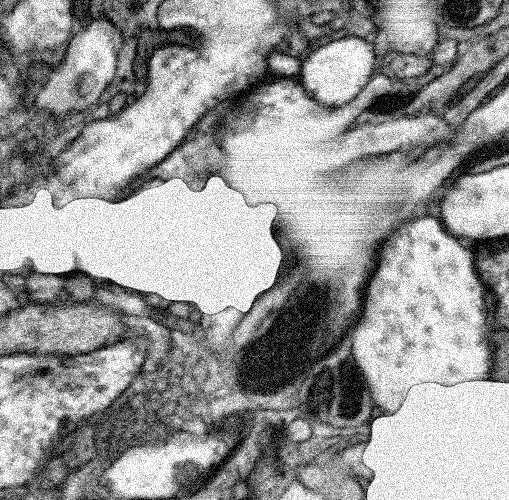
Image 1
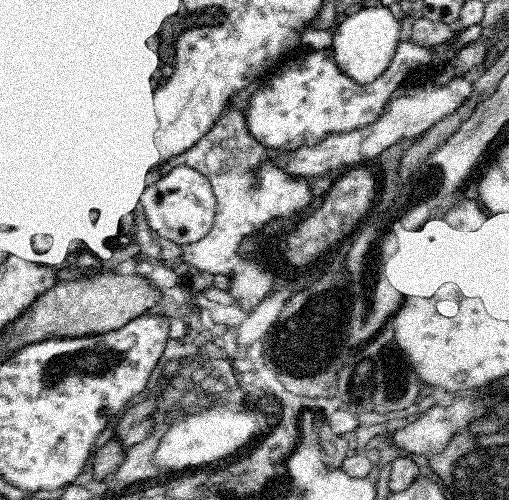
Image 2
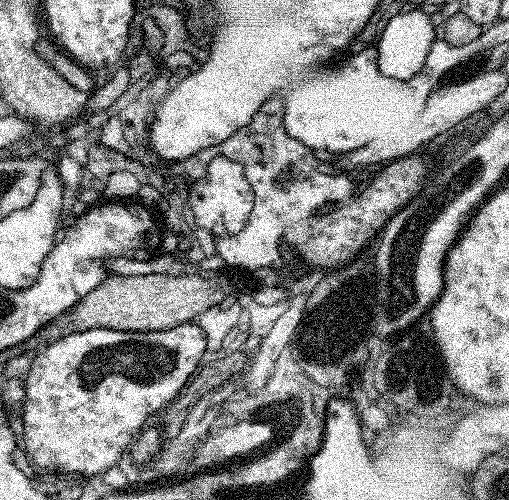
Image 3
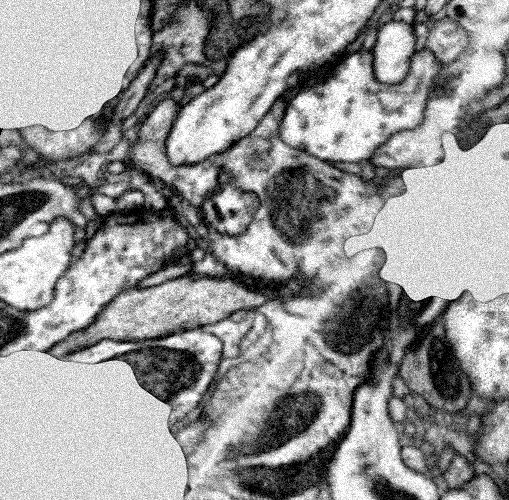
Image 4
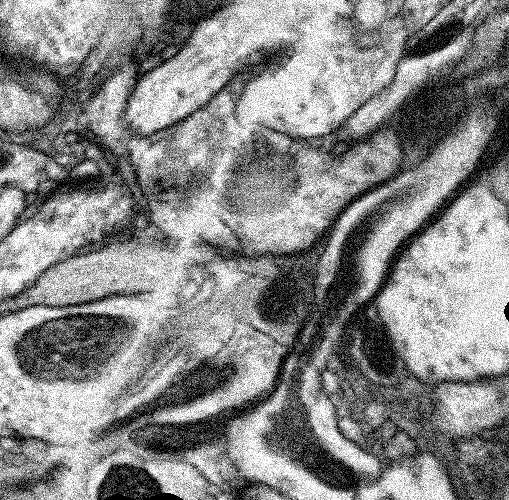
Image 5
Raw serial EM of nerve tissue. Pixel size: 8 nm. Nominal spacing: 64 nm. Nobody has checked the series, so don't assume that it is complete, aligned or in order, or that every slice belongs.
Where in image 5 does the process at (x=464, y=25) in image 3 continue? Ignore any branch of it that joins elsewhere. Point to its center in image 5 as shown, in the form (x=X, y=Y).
(x=422, y=4)

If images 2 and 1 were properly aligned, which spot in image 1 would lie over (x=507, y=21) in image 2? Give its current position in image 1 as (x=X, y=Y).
(x=479, y=59)

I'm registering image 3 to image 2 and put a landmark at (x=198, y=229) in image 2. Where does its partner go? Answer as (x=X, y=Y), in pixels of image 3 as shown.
(x=240, y=222)

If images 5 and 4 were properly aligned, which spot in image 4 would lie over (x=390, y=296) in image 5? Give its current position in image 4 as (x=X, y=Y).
(x=455, y=313)

